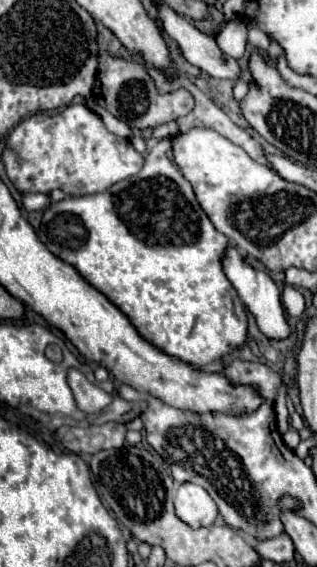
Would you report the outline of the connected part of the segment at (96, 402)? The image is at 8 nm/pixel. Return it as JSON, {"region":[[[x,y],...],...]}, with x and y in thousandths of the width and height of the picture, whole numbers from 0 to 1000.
{"region":[[[218,651],[211,654],[211,675],[218,675],[218,683],[237,697],[237,707],[243,707],[249,721],[268,725],[268,728],[312,728],[356,704],[325,686],[281,675],[249,651]]]}

